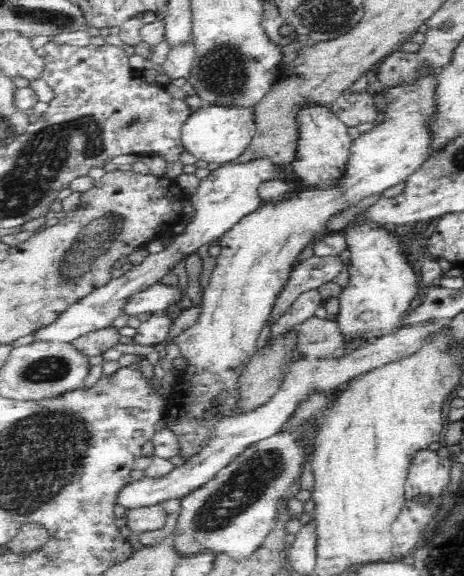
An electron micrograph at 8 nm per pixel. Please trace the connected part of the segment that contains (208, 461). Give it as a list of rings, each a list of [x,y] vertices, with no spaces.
[[[427,322],[414,328],[401,328],[395,333],[386,333],[372,342],[364,344],[358,351],[351,353],[340,361],[333,360],[311,360],[309,358],[297,357],[290,367],[290,373],[284,379],[272,401],[251,411],[245,415],[219,414],[211,423],[208,429],[208,436],[203,442],[197,455],[186,459],[185,463],[171,473],[163,477],[132,480],[125,487],[122,487],[115,496],[114,503],[133,510],[137,508],[152,506],[167,499],[183,499],[195,489],[203,487],[207,481],[211,481],[219,471],[229,466],[240,453],[247,447],[271,437],[278,433],[278,429],[287,421],[287,418],[295,411],[299,401],[307,399],[313,391],[334,394],[342,388],[351,377],[361,375],[369,369],[379,367],[380,364],[391,363],[392,360],[400,359],[401,356],[411,355],[420,347],[421,343],[427,341],[431,332],[439,331],[447,326],[447,322]]]

